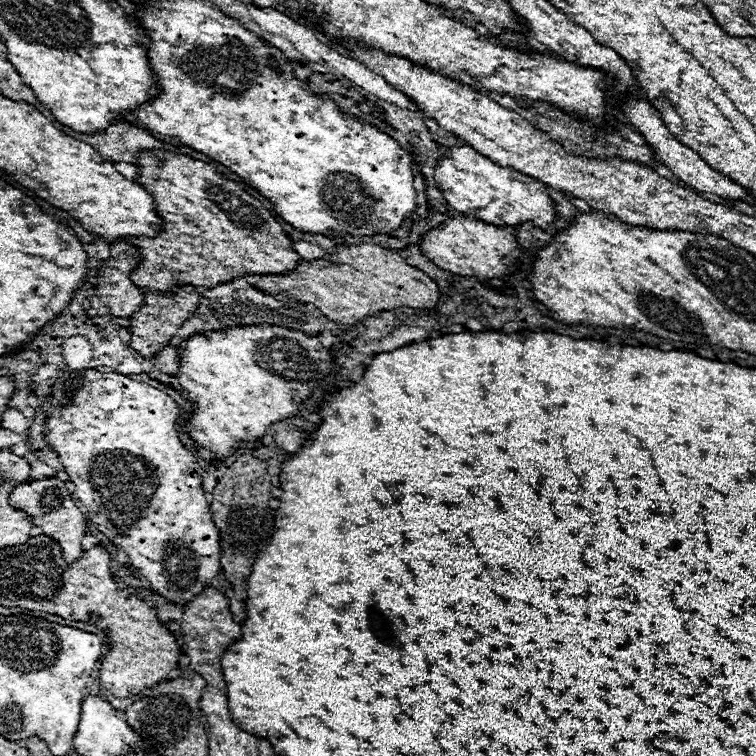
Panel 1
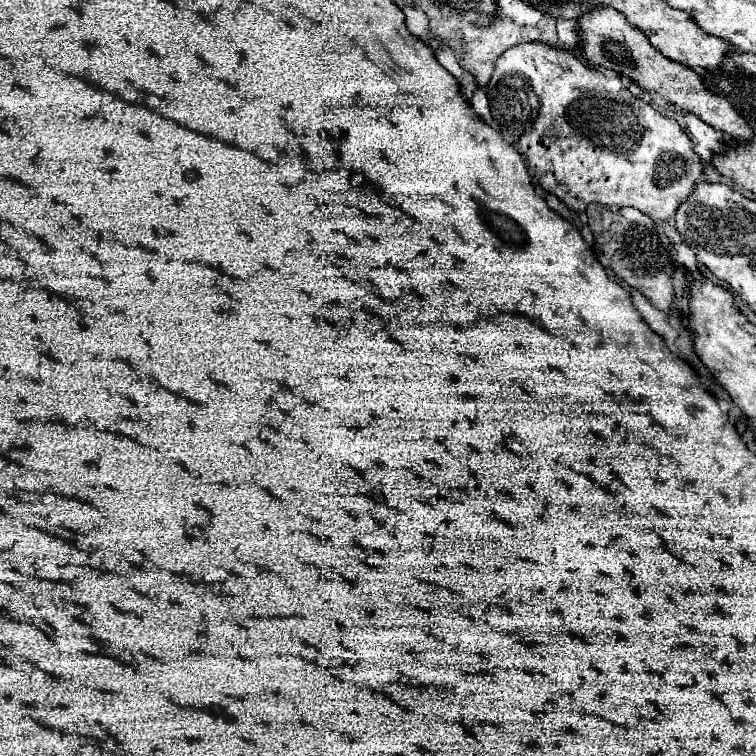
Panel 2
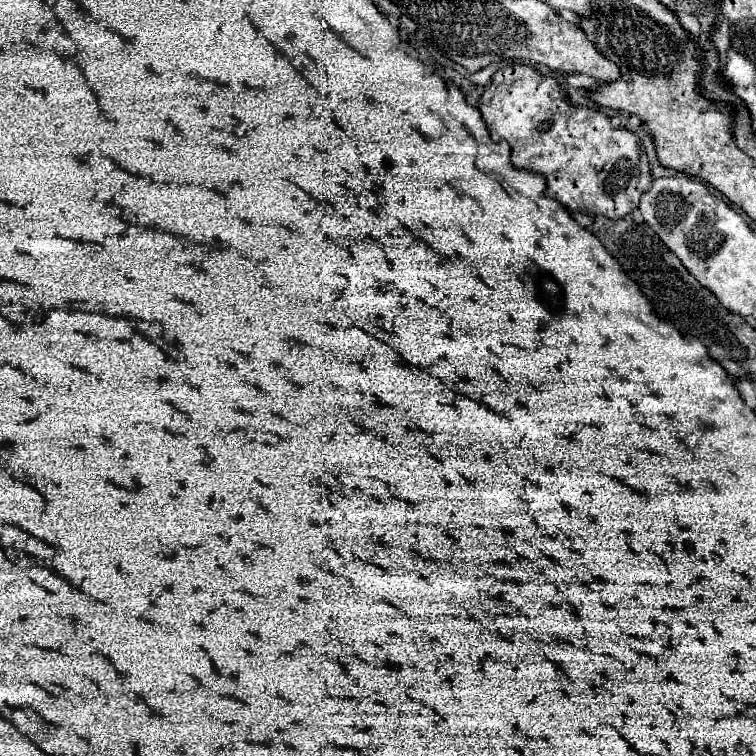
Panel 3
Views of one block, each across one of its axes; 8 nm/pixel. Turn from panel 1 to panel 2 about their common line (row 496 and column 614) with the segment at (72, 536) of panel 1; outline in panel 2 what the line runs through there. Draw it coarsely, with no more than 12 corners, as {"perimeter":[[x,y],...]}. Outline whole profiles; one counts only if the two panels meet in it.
{"perimeter":[[614,8],[576,22],[580,54],[738,140],[752,128]]}

